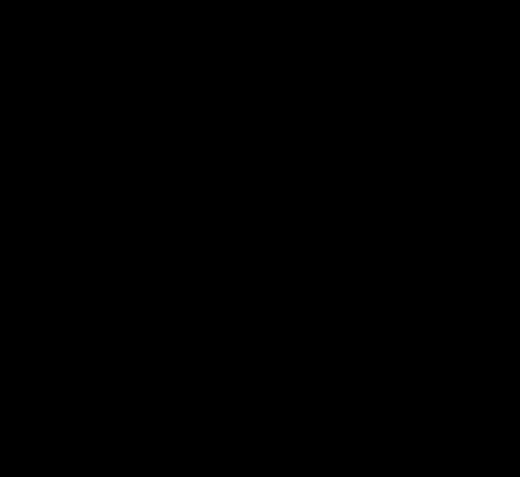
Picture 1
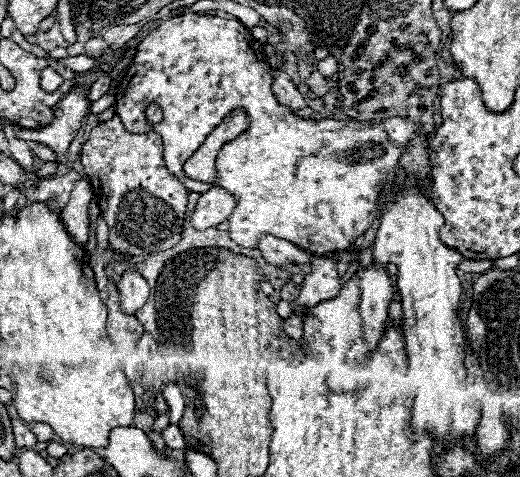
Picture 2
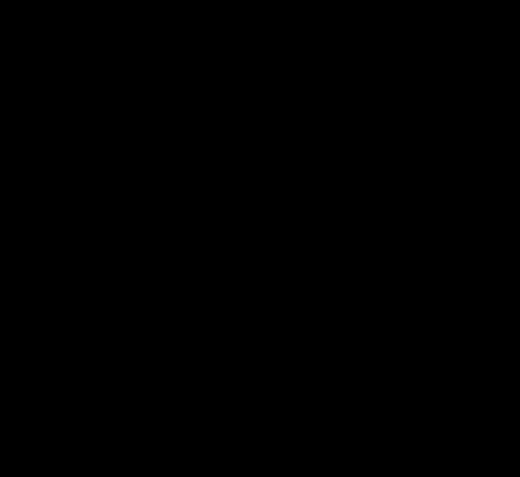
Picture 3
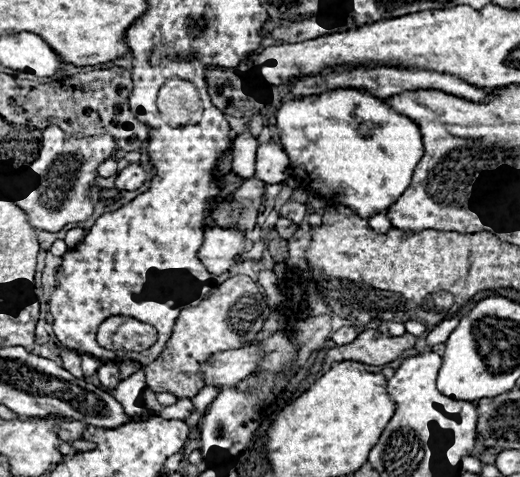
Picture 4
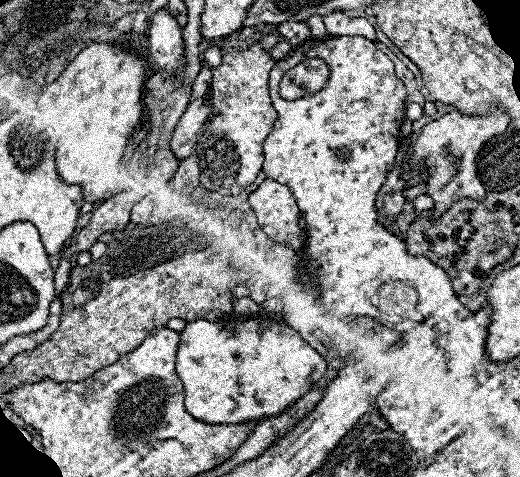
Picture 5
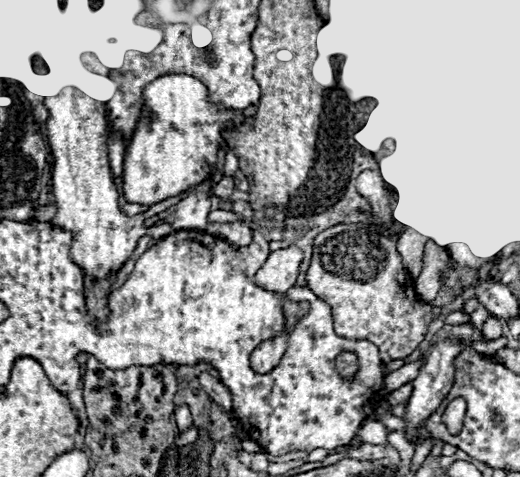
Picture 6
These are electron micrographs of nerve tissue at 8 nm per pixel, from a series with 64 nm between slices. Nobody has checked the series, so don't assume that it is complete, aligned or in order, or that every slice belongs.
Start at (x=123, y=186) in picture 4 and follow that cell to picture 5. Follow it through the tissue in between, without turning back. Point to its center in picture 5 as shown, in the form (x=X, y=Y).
(x=393, y=202)

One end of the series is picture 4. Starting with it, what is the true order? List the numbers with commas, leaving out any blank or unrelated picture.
4, 5, 6, 2

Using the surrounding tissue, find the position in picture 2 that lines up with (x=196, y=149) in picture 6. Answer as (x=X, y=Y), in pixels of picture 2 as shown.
(x=321, y=329)

